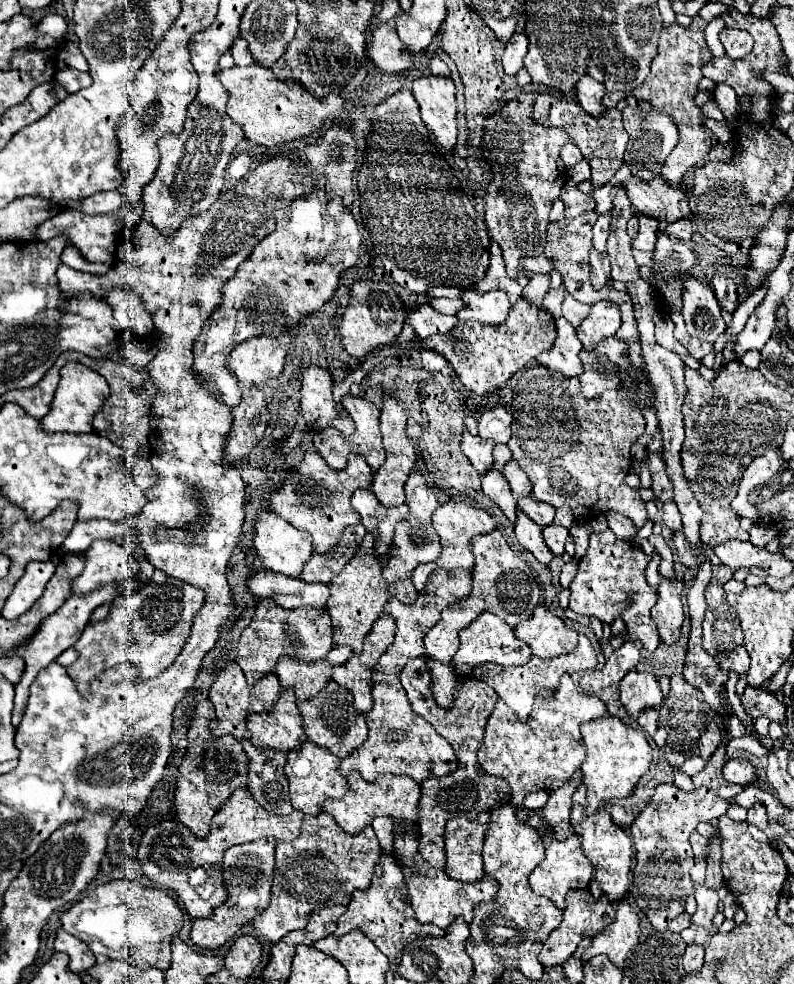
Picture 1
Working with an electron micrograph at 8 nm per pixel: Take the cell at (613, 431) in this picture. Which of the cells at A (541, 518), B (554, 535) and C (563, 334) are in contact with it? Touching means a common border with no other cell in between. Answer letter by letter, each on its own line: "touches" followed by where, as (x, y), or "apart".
A: touches (547, 503)
B: touches (561, 525)
C: touches (557, 371)

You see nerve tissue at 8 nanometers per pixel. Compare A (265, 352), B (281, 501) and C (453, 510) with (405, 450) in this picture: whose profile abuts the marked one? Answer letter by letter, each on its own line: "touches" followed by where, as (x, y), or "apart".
A: apart
B: touches (371, 479)
C: apart

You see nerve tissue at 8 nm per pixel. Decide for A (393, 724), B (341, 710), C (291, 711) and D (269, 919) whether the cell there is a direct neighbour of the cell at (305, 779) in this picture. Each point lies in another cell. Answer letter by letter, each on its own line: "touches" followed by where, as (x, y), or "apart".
A: touches (338, 769)
B: touches (324, 748)
C: touches (296, 748)
D: touches (312, 815)

